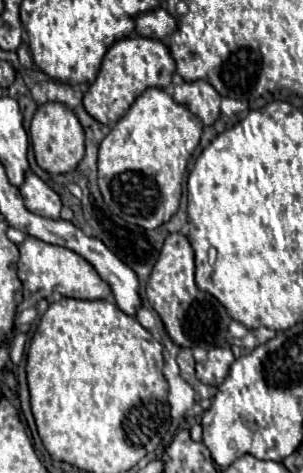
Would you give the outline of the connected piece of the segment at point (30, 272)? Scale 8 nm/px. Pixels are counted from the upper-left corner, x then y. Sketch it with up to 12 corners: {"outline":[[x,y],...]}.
{"outline":[[27,236],[19,244],[19,312],[57,292],[111,294],[69,248]]}

